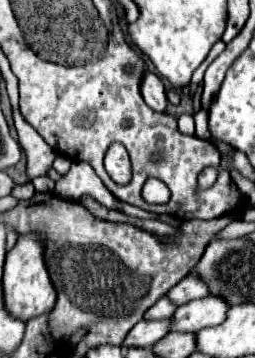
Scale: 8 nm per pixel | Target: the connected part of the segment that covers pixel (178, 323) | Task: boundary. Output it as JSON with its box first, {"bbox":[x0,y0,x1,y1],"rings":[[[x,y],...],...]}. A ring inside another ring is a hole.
{"bbox":[172,297,230,331],"rings":[[[202,297],[194,299],[176,309],[172,315],[172,331],[200,331],[204,327],[218,325],[226,319],[230,305],[224,297]]]}

